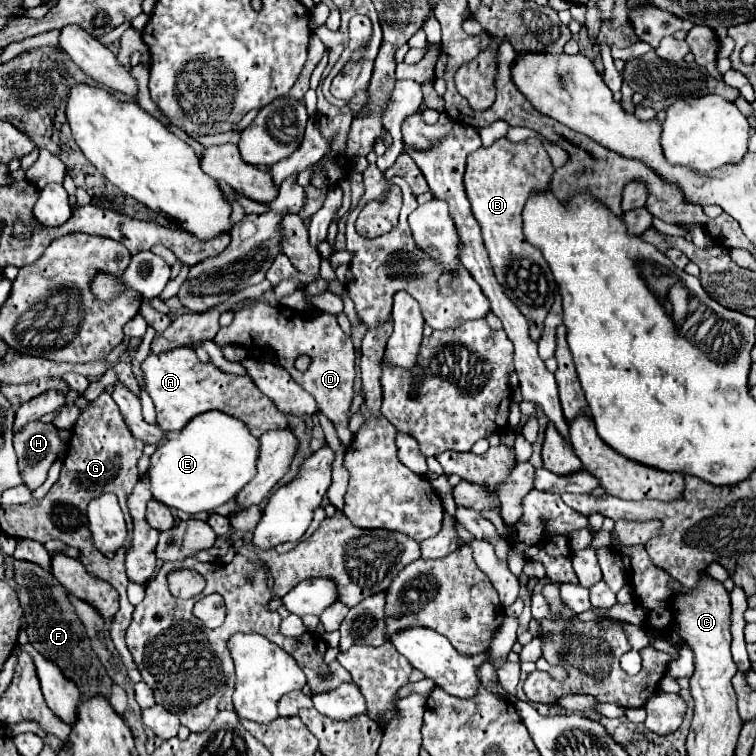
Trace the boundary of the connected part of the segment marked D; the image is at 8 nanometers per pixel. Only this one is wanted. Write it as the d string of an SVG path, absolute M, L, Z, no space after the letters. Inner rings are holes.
M255 301L241 309L235 309L233 323L229 327L219 329L219 333L215 335L215 343L219 347L227 343L251 347L251 341L259 347L271 347L279 357L281 367L287 367L291 377L317 399L319 411L327 415L337 427L345 427L349 423L349 409L355 383L355 349L351 339L341 331L335 315L321 313L317 317L307 317L289 307L271 307L267 303ZM299 355L307 355L311 359L307 371L295 369L293 363Z

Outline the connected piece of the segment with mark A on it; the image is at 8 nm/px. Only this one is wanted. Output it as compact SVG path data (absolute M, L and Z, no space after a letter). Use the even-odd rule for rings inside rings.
M179 347L167 353L151 353L143 363L143 383L145 391L155 403L159 415L159 427L163 431L181 431L187 421L199 413L219 409L223 413L233 413L245 421L255 437L261 437L269 429L289 427L285 415L275 407L275 403L265 397L253 383L249 375L237 377L219 371L211 363L201 363L191 347Z

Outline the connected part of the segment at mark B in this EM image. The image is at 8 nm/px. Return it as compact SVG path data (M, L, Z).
M501 137L491 147L479 147L467 157L463 179L465 193L471 203L473 217L481 227L495 277L501 283L505 295L529 321L529 335L533 341L539 341L543 319L553 305L555 281L541 251L529 245L521 231L521 211L531 191L547 189L553 171L551 159L539 139L513 143L507 137Z

